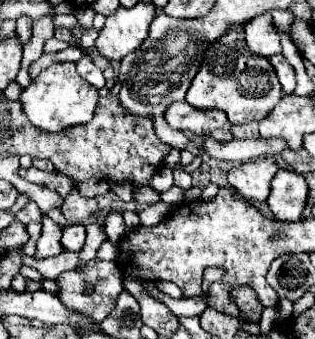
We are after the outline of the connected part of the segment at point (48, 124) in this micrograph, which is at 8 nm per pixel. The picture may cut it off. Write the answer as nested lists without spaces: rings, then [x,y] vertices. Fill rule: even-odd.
[[[54,63],[52,67],[44,69],[26,89],[22,89],[20,103],[36,127],[56,133],[92,119],[98,105],[98,89],[78,75],[74,63]]]

